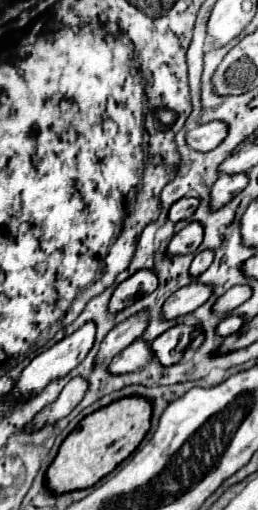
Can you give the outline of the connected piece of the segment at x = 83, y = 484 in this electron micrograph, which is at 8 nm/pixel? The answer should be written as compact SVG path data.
M126 397L86 415L78 427L62 441L56 459L46 471L46 485L50 491L66 493L76 489L88 489L98 483L104 475L114 471L144 439L150 429L152 405L144 397Z

